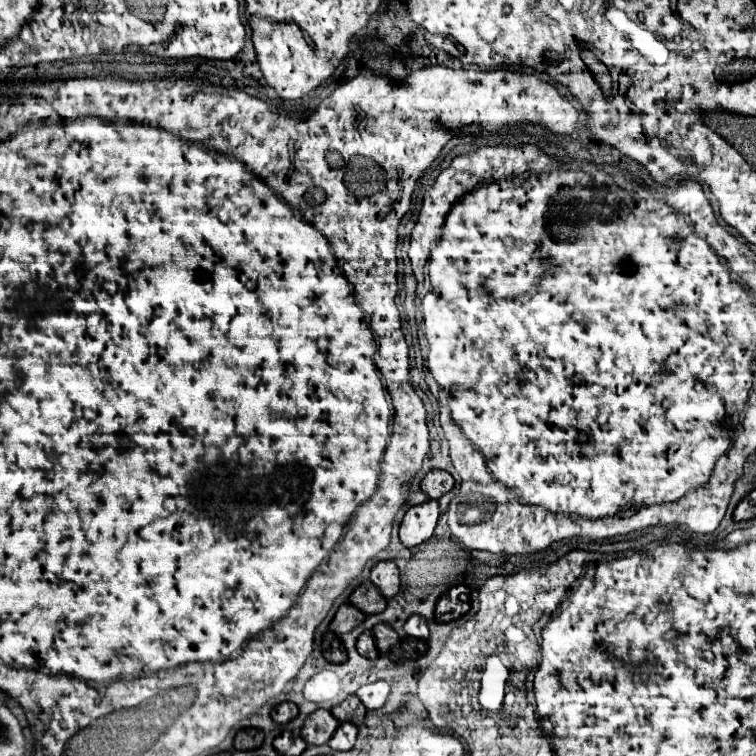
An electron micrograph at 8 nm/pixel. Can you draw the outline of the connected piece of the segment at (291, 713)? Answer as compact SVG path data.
M282 702L272 710L272 720L278 724L286 724L290 720L294 720L298 714L298 706L292 702Z

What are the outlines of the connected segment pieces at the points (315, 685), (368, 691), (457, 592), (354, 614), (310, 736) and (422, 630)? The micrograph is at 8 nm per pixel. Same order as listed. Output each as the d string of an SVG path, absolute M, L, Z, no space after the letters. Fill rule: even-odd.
M330 670L314 674L304 686L304 698L316 704L332 700L334 696L338 696L338 692L340 692L340 678Z
M378 680L374 684L366 684L356 692L356 696L362 700L362 704L368 710L378 710L386 704L386 700L390 696L390 684L384 680Z
M460 584L440 596L436 604L436 620L444 624L454 622L462 618L468 610L470 610L470 590Z
M342 604L330 622L330 630L334 634L346 634L346 632L354 630L356 626L360 626L364 622L364 618L366 616L352 604Z
M320 708L306 718L302 726L302 738L308 744L326 744L336 728L338 728L338 720L330 714L330 710Z
M410 616L404 624L404 632L412 638L428 638L428 626L426 626L426 620L422 616Z

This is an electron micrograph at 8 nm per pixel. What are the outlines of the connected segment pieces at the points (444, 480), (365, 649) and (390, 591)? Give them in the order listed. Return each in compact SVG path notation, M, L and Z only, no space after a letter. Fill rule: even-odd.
M432 470L432 472L428 472L428 474L424 476L422 484L420 484L422 492L424 492L428 498L434 498L434 500L438 500L438 498L442 498L446 492L450 492L452 486L454 486L454 478L452 478L448 472L444 472L444 470Z
M366 630L358 636L356 648L358 648L358 654L364 656L364 658L370 658L370 660L378 658L378 648L376 648L376 642L374 642L374 636L372 636L370 630Z
M378 562L372 568L370 580L376 584L376 588L382 592L382 596L386 600L394 598L400 590L400 574L398 574L398 566L394 562Z

